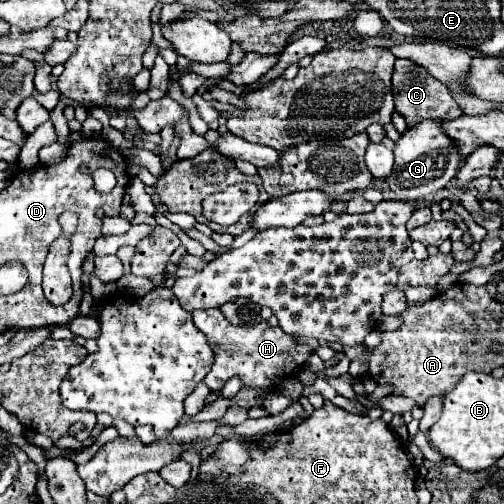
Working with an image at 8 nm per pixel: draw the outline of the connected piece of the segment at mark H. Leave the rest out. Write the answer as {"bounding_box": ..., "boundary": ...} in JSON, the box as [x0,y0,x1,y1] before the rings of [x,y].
{"bounding_box":[192,308,312,390],"boundary":[[[220,308],[194,310],[192,320],[194,326],[208,338],[208,344],[214,352],[212,370],[204,378],[210,390],[220,390],[232,376],[240,376],[246,386],[276,390],[276,382],[288,376],[296,376],[296,372],[312,354],[312,348],[296,344],[296,338],[284,334],[280,326],[270,328],[266,322],[260,322],[256,326],[234,326],[224,318]]]}

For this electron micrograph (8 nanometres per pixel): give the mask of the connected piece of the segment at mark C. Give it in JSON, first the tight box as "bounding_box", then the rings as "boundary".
{"bounding_box":[392,58,464,126],"boundary":[[[408,58],[396,60],[396,64],[394,64],[392,94],[394,94],[396,110],[404,116],[404,120],[406,120],[408,126],[416,126],[418,122],[422,122],[426,118],[454,120],[454,118],[458,118],[458,116],[464,114],[460,110],[460,106],[454,102],[454,98],[450,96],[450,92],[446,90],[446,86],[440,84],[440,82],[436,82],[436,78],[430,76],[430,74],[426,74],[426,70],[422,70],[420,66],[414,66],[414,62],[410,62]]]}

